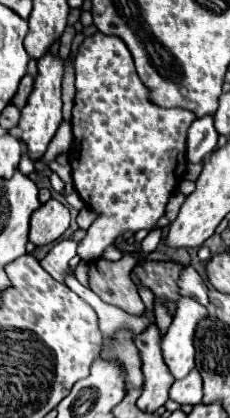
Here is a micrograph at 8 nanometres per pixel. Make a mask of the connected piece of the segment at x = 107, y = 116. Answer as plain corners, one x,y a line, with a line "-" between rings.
102,33
86,37
74,69
74,141
68,159
74,189
98,213
98,219
78,243
78,257
88,263
98,259
124,231
150,231
164,215
166,201
186,171
186,131
196,117
188,109
164,109
148,101
148,89
136,75
128,47
118,37

